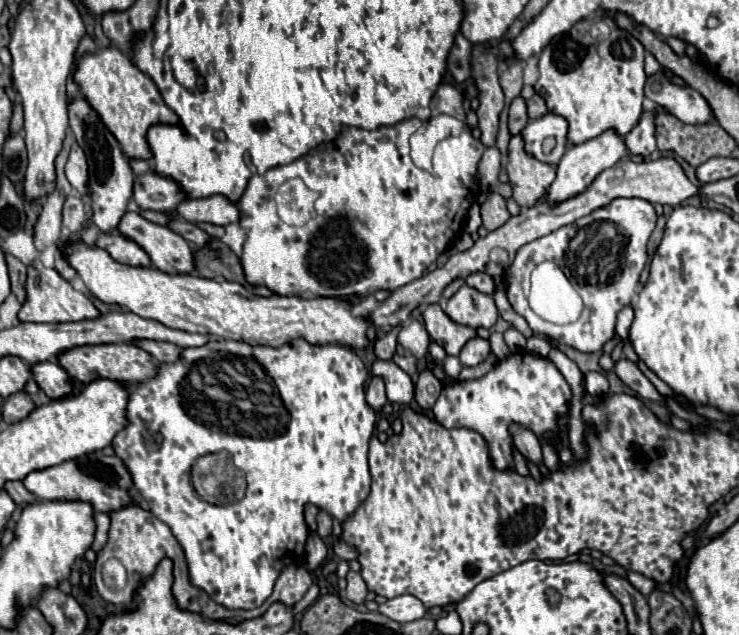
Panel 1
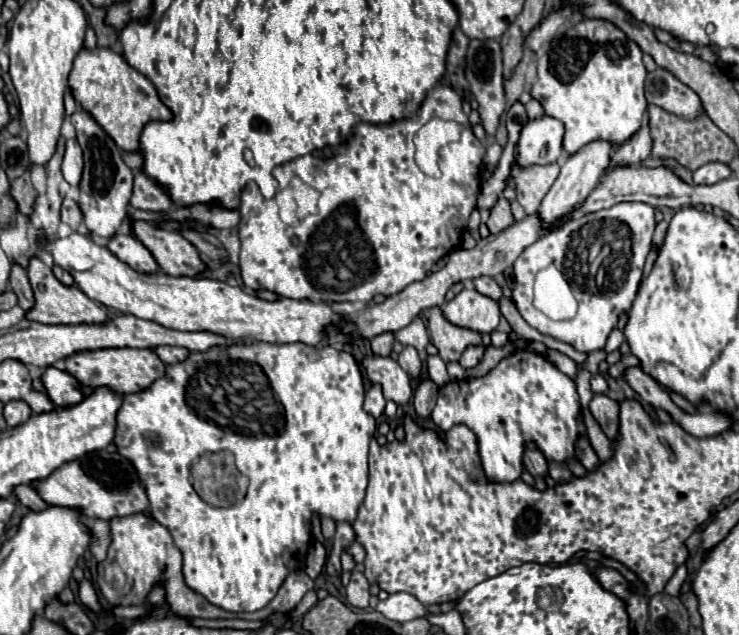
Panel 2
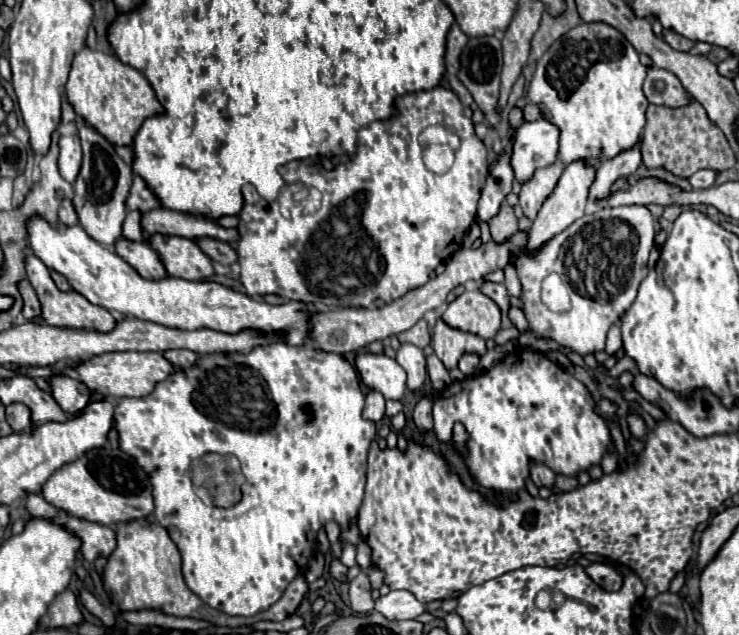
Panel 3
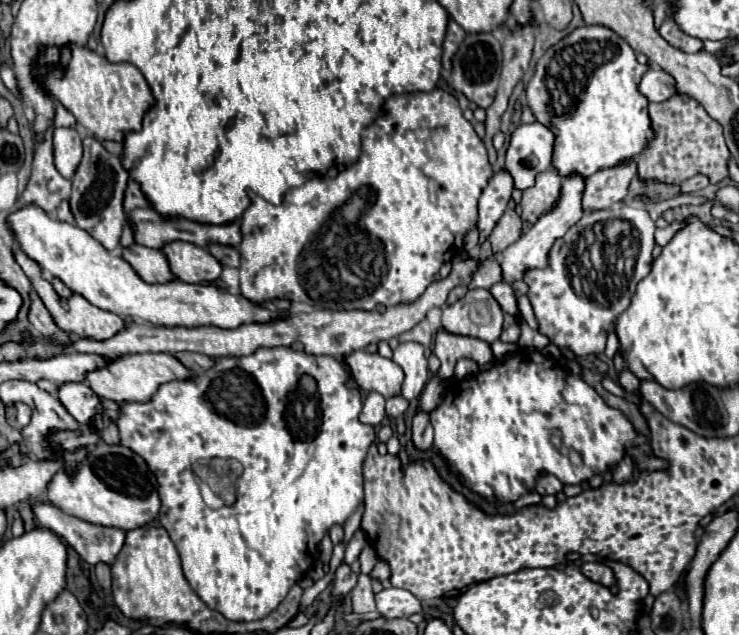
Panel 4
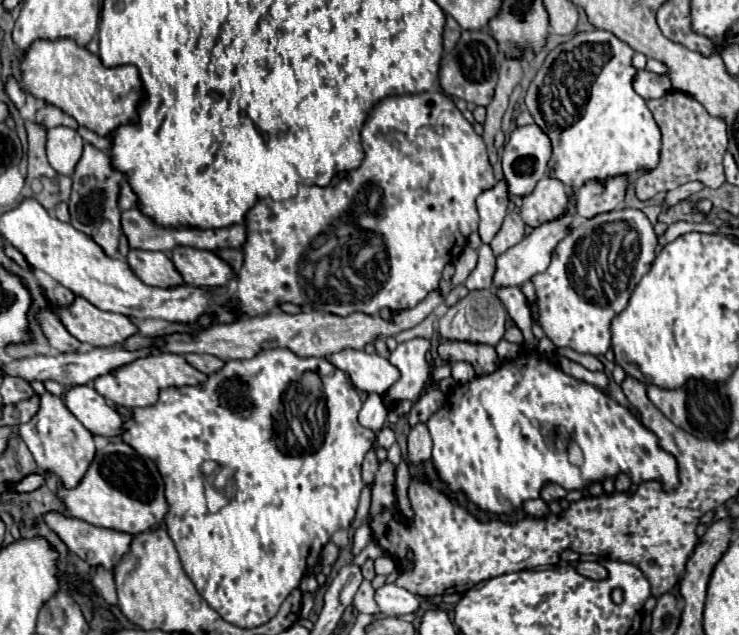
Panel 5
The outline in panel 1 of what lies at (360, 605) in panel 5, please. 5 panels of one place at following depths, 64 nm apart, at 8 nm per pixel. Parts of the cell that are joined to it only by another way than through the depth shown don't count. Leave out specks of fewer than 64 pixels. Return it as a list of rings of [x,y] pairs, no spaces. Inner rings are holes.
[[[350,570],[346,574],[346,582],[348,582],[348,586],[346,586],[346,598],[352,600],[354,604],[364,604],[364,598],[368,594],[368,588],[366,588],[360,572],[352,572]]]

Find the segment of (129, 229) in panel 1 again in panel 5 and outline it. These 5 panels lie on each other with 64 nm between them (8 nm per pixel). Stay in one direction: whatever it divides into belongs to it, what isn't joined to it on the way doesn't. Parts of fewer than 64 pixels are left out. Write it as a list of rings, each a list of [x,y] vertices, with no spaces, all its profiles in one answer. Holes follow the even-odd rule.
[[[180,246],[172,250],[172,262],[190,286],[224,286],[234,276],[232,268],[210,250]]]

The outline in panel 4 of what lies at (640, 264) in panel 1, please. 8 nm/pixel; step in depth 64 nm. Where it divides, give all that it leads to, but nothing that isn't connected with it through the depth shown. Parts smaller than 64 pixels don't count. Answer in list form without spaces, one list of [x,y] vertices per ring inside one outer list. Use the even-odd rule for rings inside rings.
[[[634,204],[584,214],[552,244],[548,268],[524,272],[538,332],[578,356],[604,352],[606,336],[614,328],[616,316],[630,306],[636,284],[650,272],[654,230],[656,224],[650,214]]]

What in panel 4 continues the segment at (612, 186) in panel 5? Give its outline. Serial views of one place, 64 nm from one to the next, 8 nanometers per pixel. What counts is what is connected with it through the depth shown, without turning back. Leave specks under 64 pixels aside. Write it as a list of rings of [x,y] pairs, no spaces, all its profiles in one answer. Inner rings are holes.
[[[632,160],[632,164],[616,164],[616,168],[604,168],[604,172],[594,172],[588,176],[582,198],[584,210],[602,210],[622,202],[634,176],[636,160]]]

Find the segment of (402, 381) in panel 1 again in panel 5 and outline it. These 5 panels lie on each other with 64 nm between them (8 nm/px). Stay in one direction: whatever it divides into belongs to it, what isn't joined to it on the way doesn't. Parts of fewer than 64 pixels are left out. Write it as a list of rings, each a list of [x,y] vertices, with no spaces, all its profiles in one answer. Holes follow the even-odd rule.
[[[342,350],[328,360],[346,372],[358,390],[368,394],[386,394],[388,388],[400,378],[400,370],[386,358],[378,354],[366,354],[364,350]]]

